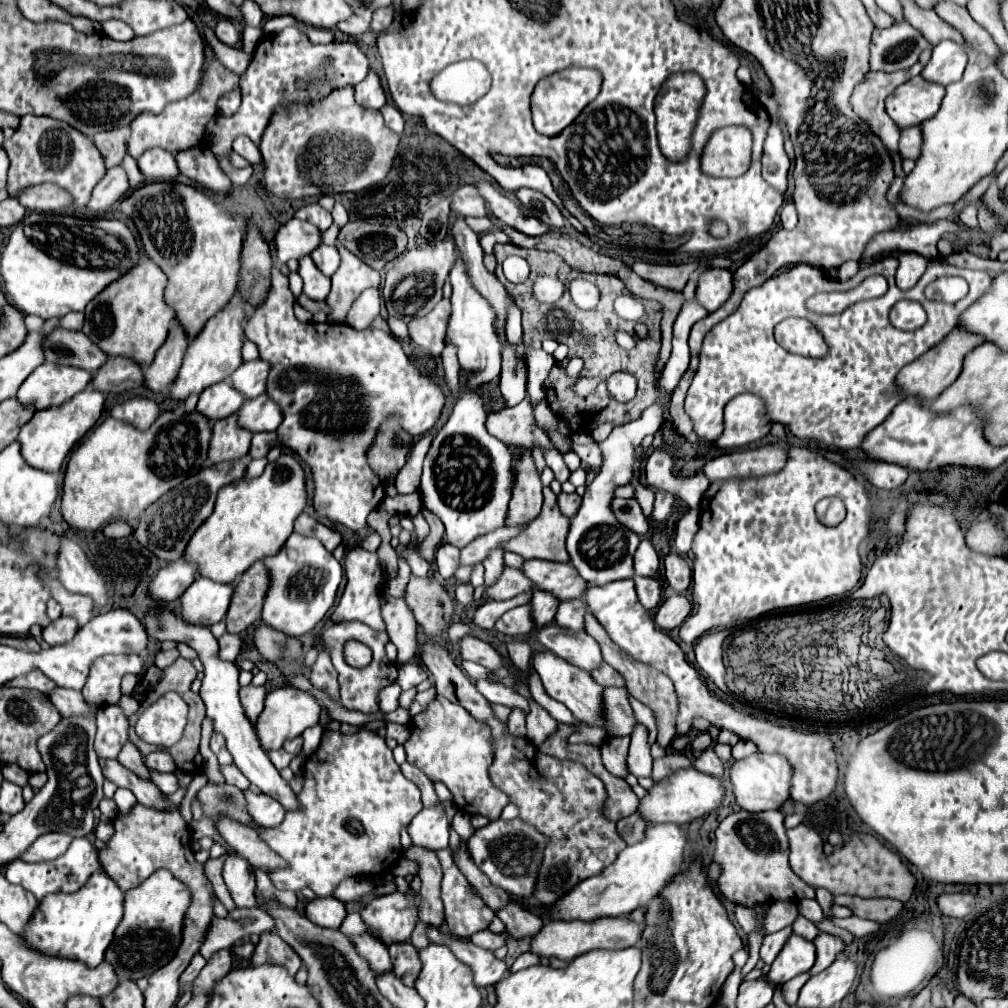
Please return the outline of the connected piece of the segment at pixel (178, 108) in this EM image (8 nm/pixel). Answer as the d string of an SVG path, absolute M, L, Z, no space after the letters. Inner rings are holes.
M218 60L210 62L202 74L200 88L196 92L192 92L192 96L168 104L160 114L142 112L140 116L136 116L136 120L132 120L132 126L130 126L132 134L128 138L128 154L132 158L138 158L144 150L154 148L154 146L160 146L160 148L176 154L180 150L198 146L200 142L204 142L204 128L206 128L208 120L216 114L218 98L234 88L238 88L238 76L232 74L228 68L224 68Z

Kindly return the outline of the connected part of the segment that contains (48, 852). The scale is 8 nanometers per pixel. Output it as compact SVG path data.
M50 832L44 836L38 836L28 850L20 856L24 862L42 862L42 860L54 860L62 856L62 852L68 848L72 836L60 834L60 832Z

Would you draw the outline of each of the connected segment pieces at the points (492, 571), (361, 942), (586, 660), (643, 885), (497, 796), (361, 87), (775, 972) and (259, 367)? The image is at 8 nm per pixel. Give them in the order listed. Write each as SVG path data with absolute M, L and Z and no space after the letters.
M502 550L490 552L490 556L484 560L484 568L486 568L486 582L484 582L484 588L490 588L490 586L496 584L496 580L500 578L500 572L504 572Z
M360 934L360 936L348 936L348 940L352 940L352 946L370 964L370 970L376 976L394 970L392 968L392 960L388 956L388 948L378 936L374 936L374 934Z
M550 624L538 632L538 642L548 652L560 656L568 664L578 666L582 670L594 670L602 662L600 646L584 630L572 632L572 630L560 628L558 624Z
M654 824L646 830L646 838L638 844L626 846L614 864L602 870L602 874L580 882L572 892L552 906L554 920L582 920L590 922L602 916L626 916L640 906L646 906L660 894L684 868L684 852L688 844L688 832L678 824Z
M434 696L434 700L410 720L410 738L404 748L408 762L418 766L432 782L442 782L454 794L454 804L458 810L474 816L486 816L488 820L498 820L508 796L502 794L488 778L488 766L492 764L492 736L490 728L476 722L462 706L444 700L444 696Z
M370 70L370 74L356 86L356 104L360 104L362 108L382 108L386 104L386 96L384 90L380 86L380 78L374 70Z
M792 934L786 940L784 948L780 950L778 958L772 962L772 968L768 972L768 980L776 986L784 984L798 974L808 972L814 964L814 958L816 958L814 944L798 934Z
M252 360L252 362L242 362L240 368L232 374L230 382L236 390L240 390L246 398L256 398L266 392L266 382L270 374L270 364L264 360Z

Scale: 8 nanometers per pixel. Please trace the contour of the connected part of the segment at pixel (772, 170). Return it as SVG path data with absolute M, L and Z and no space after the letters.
M770 116L770 126L762 154L762 176L776 190L784 192L788 188L788 180L786 180L788 168L790 168L790 158L782 146L780 122L776 120L776 116Z

